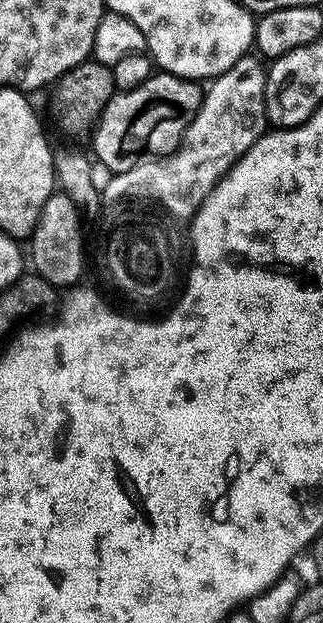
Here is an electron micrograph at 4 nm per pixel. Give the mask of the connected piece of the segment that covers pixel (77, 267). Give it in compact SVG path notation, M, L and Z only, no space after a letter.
M60 193L47 197L47 205L43 205L43 213L39 213L39 221L27 246L33 254L32 270L48 281L52 287L69 289L80 284L77 282L85 271L85 239L81 236L81 226L83 220L75 209L75 201L71 201L71 197Z

